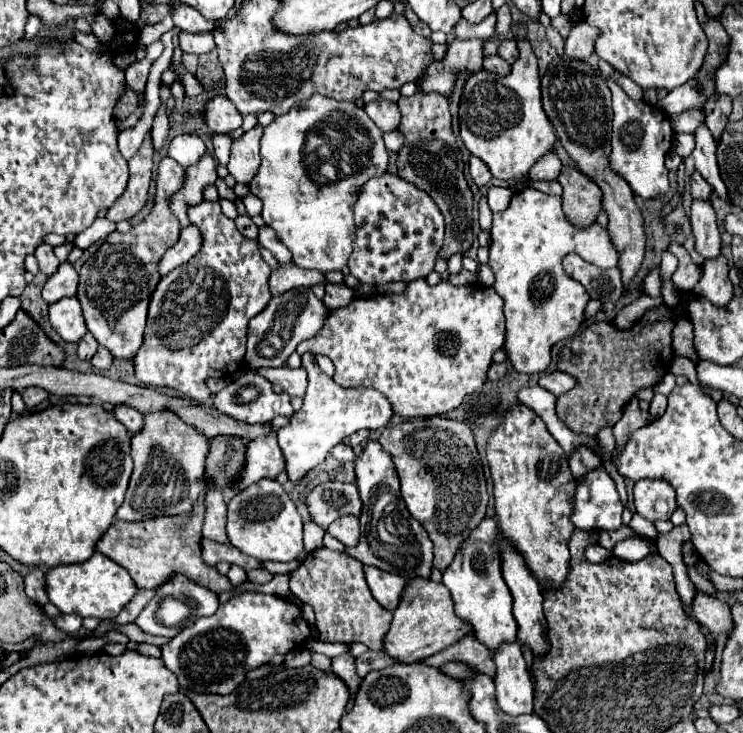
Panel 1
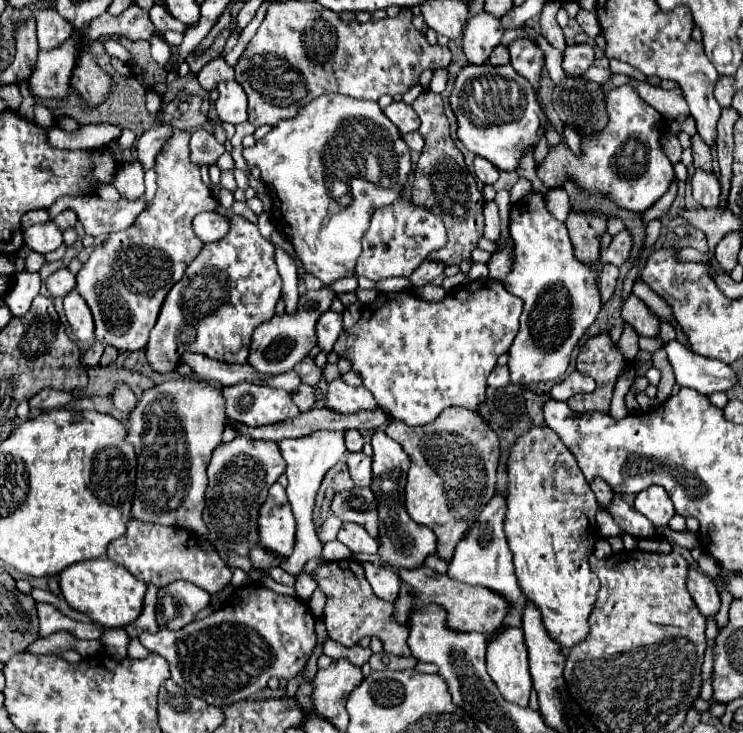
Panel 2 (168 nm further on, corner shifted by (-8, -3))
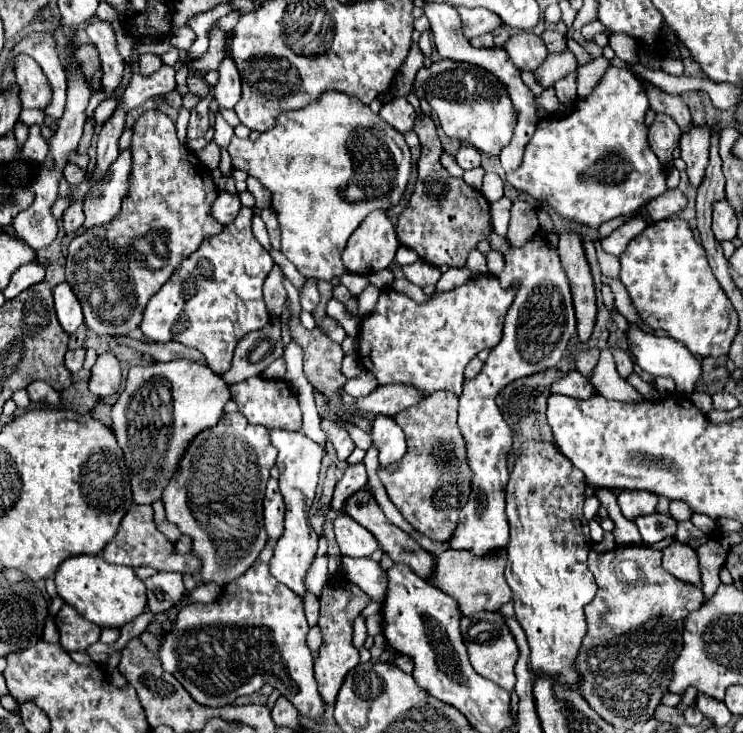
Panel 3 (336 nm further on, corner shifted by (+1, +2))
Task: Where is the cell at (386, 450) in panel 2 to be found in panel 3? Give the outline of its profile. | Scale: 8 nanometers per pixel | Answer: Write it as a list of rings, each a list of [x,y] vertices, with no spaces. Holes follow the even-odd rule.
[[[377,414],[373,420],[373,446],[379,448],[379,466],[387,466],[397,462],[405,450],[405,434],[393,420],[393,416]]]

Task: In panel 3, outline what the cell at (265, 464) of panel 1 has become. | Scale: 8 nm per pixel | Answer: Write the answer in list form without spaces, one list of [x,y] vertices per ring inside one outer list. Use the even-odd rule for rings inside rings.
[[[223,414],[215,428],[193,438],[179,470],[161,494],[167,520],[193,540],[191,552],[201,560],[201,582],[227,586],[245,574],[269,536],[263,530],[263,496],[277,450],[265,426],[245,422],[243,414]],[[223,514],[223,516],[219,516]]]

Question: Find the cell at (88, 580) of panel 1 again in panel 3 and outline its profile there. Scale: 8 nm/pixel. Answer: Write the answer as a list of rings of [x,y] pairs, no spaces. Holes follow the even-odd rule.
[[[73,556],[65,560],[55,574],[59,596],[71,604],[85,620],[101,628],[121,628],[147,610],[147,590],[129,566],[105,562],[101,556]]]

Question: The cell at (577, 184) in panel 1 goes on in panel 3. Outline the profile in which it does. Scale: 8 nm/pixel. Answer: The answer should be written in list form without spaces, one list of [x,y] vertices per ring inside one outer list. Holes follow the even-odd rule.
[[[565,232],[559,236],[559,258],[561,266],[569,278],[571,294],[573,294],[573,306],[575,306],[575,318],[577,318],[577,334],[581,342],[587,342],[593,326],[595,326],[595,288],[589,264],[585,260],[583,252],[583,240],[581,236],[573,232]]]

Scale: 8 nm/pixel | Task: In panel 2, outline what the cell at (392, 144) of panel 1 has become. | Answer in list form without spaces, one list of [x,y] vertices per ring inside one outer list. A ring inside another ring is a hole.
[[[418,131],[406,133],[406,135],[402,135],[402,139],[404,139],[406,145],[410,147],[410,151],[422,151],[422,147],[424,147],[424,141],[422,141],[422,137],[420,137]]]

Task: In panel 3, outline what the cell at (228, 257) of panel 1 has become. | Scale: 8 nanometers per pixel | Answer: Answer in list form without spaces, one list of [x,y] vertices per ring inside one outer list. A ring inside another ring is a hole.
[[[243,208],[241,214],[231,224],[227,224],[221,234],[207,238],[199,246],[199,250],[191,254],[173,272],[173,276],[161,286],[161,290],[151,296],[145,308],[145,314],[143,314],[143,322],[141,322],[141,330],[149,340],[153,342],[175,340],[189,348],[197,348],[205,356],[209,368],[217,374],[225,374],[229,370],[237,342],[245,334],[261,330],[271,320],[265,308],[265,302],[263,302],[261,286],[265,282],[265,276],[273,268],[273,260],[269,252],[255,240],[251,232],[251,218],[253,218],[253,212],[249,208]]]

